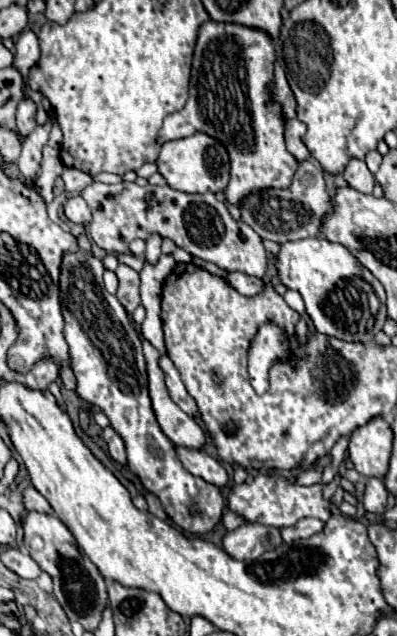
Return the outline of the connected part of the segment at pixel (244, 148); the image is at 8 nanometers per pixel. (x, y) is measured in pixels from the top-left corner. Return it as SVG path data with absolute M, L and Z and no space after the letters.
M207 20L197 34L189 100L185 108L165 118L159 132L161 142L193 132L205 132L221 140L231 156L231 180L225 188L231 204L239 204L243 196L263 188L287 188L297 170L295 158L285 148L281 108L269 96L273 62L273 38L267 38L263 30Z

